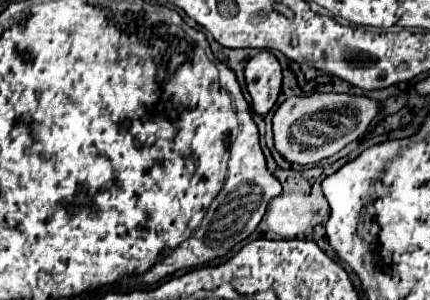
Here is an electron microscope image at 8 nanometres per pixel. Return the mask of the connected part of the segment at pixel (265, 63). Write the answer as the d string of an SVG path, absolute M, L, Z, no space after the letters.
M267 50L259 52L247 62L245 80L247 80L247 90L253 98L255 112L265 116L273 108L281 92L283 74L281 74L279 60Z

